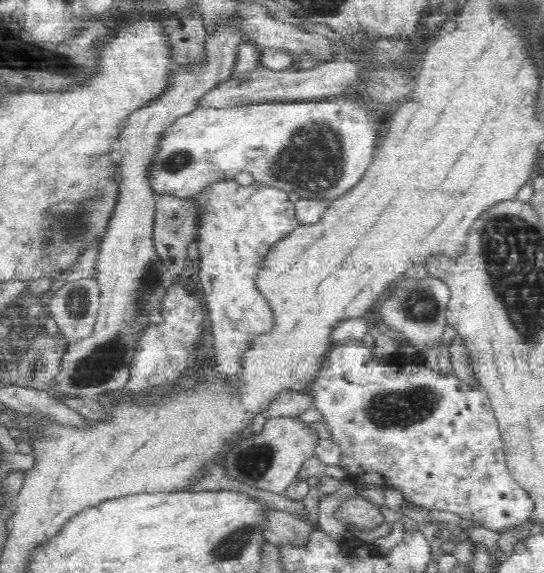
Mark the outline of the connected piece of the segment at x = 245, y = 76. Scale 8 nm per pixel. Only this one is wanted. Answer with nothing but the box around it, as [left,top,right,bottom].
[228,35,270,84]

